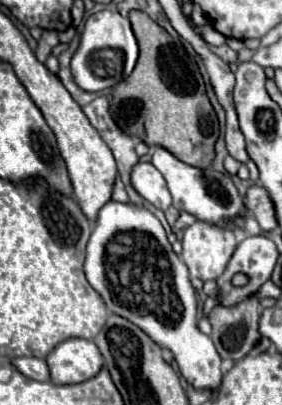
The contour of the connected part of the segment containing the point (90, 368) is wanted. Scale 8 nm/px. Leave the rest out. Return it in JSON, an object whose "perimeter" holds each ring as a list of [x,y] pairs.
{"perimeter":[[[67,339],[47,357],[53,383],[83,383],[103,369],[101,353],[89,339]]]}

